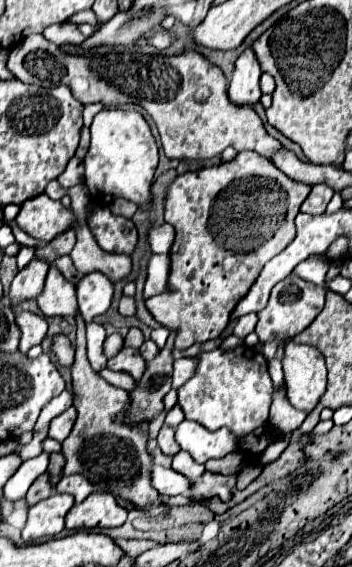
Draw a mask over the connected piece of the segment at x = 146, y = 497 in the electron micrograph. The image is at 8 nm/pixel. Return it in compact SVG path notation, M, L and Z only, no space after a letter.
M85 323L77 325L77 335L81 331L81 343L77 337L75 343L75 361L71 367L73 375L73 389L75 389L75 407L77 407L77 421L71 435L63 441L61 453L65 455L63 475L83 475L97 491L109 491L119 499L125 499L143 515L155 517L163 521L167 517L167 505L163 503L163 495L151 483L151 469L153 469L153 455L147 451L149 439L149 421L139 425L127 423L119 417L127 415L131 409L131 399L125 389L109 385L103 377L99 377L87 359L85 347Z

